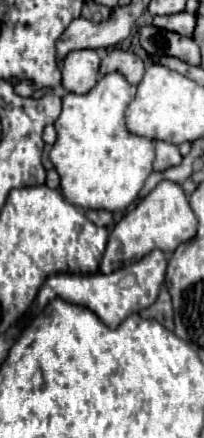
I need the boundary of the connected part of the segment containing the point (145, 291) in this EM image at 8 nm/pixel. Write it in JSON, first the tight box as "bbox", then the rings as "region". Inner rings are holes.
{"bbox":[30,250,168,328],"region":[[[152,250],[140,262],[136,262],[128,268],[120,268],[112,274],[90,274],[90,276],[52,274],[42,284],[42,288],[40,288],[34,304],[30,306],[30,310],[34,310],[34,316],[36,316],[44,310],[46,302],[52,302],[54,298],[62,298],[66,302],[74,302],[74,304],[90,308],[92,312],[98,314],[98,318],[108,328],[118,328],[122,324],[122,320],[126,320],[130,314],[136,314],[136,312],[144,310],[146,306],[152,306],[156,302],[160,286],[164,282],[166,264],[168,264],[168,260],[166,260],[164,252],[162,250]]]}

